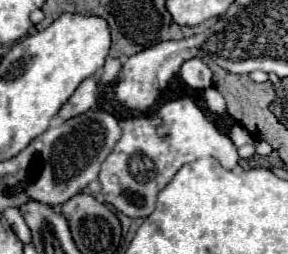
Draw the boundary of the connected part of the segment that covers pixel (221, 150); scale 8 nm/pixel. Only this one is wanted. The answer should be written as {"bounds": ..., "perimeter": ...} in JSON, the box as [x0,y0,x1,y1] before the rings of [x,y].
{"bounds":[98,97,238,219],"perimeter":[[[190,97],[168,101],[150,117],[122,119],[120,127],[122,137],[102,163],[98,179],[102,185],[104,203],[116,207],[132,219],[146,219],[154,211],[158,193],[172,181],[182,165],[200,157],[214,157],[224,169],[234,169],[238,165],[238,151],[232,139],[220,133]]]}

